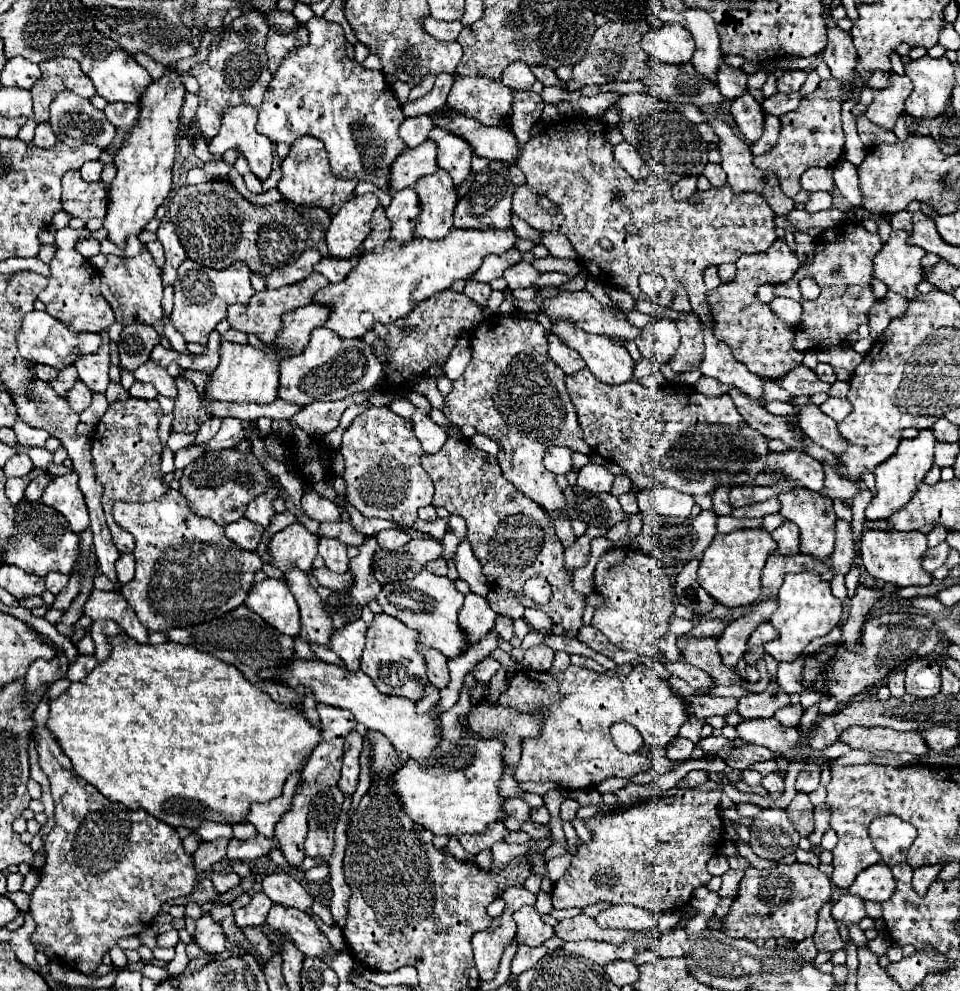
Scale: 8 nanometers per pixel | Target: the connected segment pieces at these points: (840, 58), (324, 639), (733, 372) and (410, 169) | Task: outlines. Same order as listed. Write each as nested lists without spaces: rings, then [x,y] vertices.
[[[824,16],[828,26],[828,44],[822,52],[822,60],[830,66],[834,78],[844,78],[844,80],[856,80],[858,78],[858,54],[852,44],[852,38],[848,32],[842,32],[832,16]]]
[[[290,568],[290,572],[286,572],[286,584],[300,606],[302,638],[310,644],[328,646],[328,640],[332,636],[332,624],[326,616],[326,608],[322,608],[320,596],[308,582],[308,574],[298,568]]]
[[[708,328],[704,330],[704,346],[706,346],[706,354],[700,364],[700,372],[704,376],[716,378],[722,384],[730,384],[738,388],[750,400],[764,404],[762,402],[764,398],[762,378],[752,374],[744,364],[738,364],[738,360],[730,356],[730,348],[726,348],[726,344],[716,340]]]
[[[426,140],[426,144],[420,144],[418,148],[404,150],[394,160],[394,164],[390,164],[390,178],[388,178],[390,192],[412,188],[420,178],[434,174],[438,170],[434,160],[436,148],[432,140]]]

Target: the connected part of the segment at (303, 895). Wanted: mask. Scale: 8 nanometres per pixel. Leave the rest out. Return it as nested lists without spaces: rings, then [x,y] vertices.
[[[274,872],[262,878],[262,892],[276,904],[290,906],[296,910],[310,910],[312,898],[304,890],[302,884],[298,884],[290,874],[286,872]]]

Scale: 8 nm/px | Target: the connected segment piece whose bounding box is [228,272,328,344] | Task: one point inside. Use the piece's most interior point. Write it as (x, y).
(261, 317)

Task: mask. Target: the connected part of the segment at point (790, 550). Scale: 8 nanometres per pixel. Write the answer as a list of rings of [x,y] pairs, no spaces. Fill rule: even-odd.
[[[784,522],[780,528],[772,532],[772,538],[778,542],[776,554],[782,556],[794,556],[800,552],[800,532],[798,526],[792,522]]]

